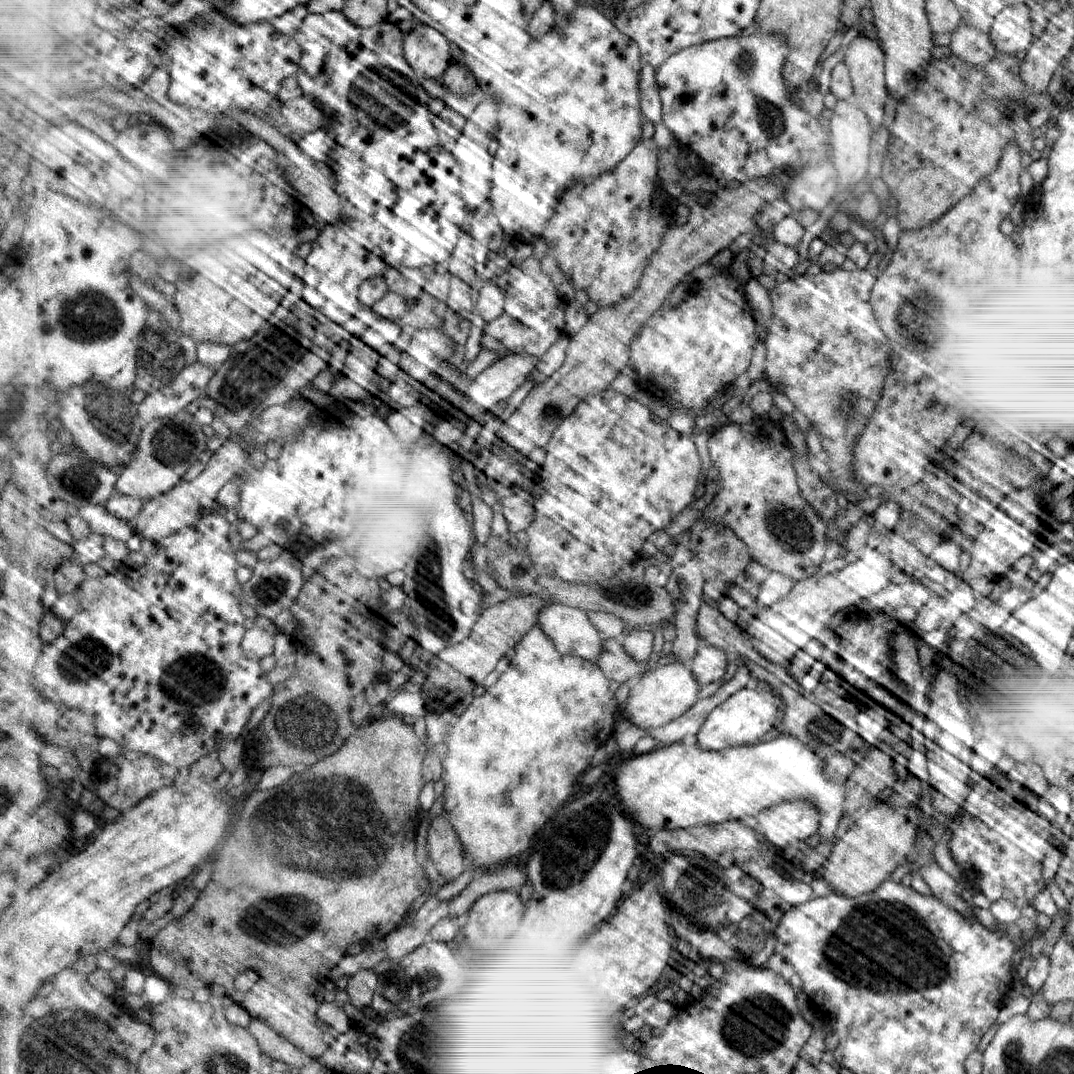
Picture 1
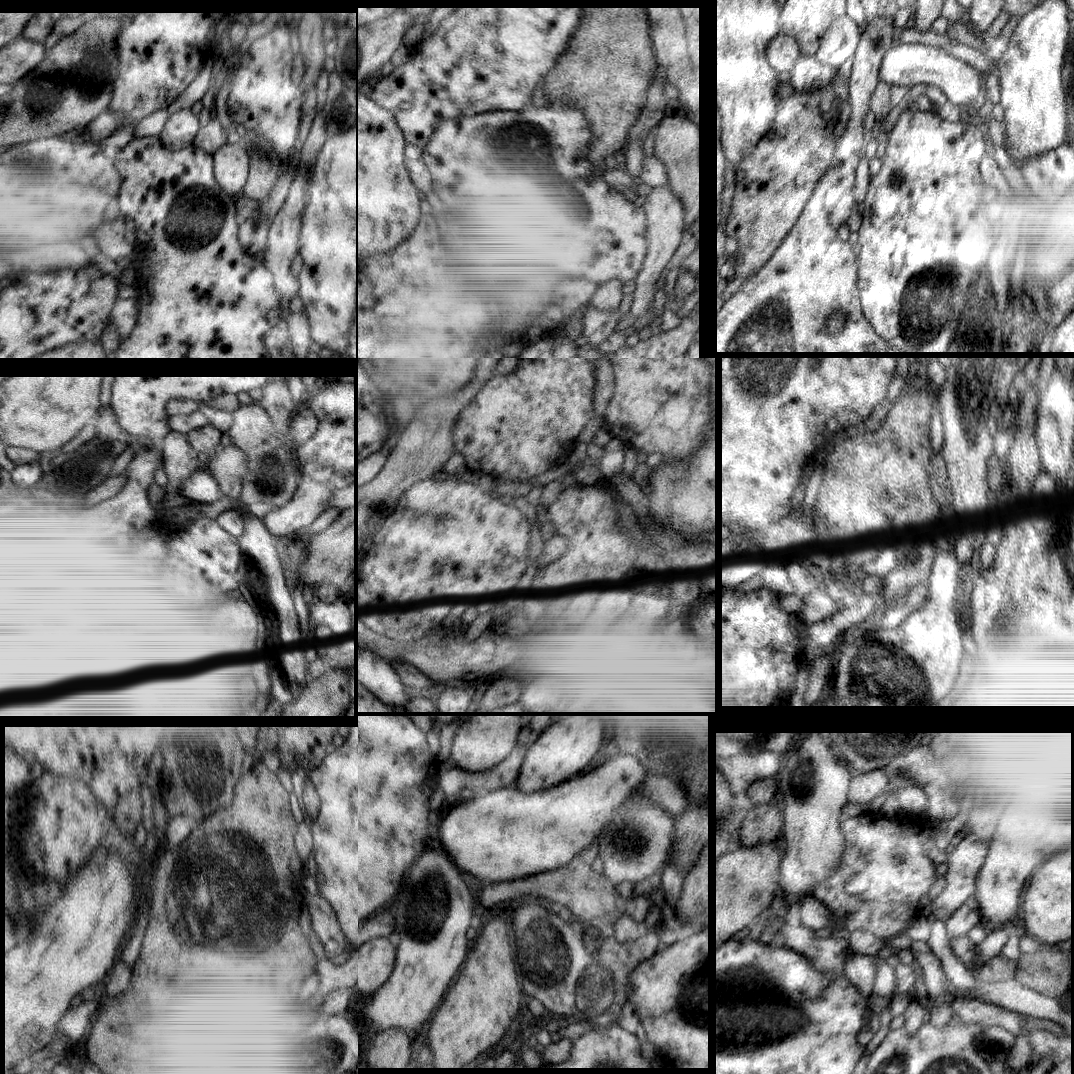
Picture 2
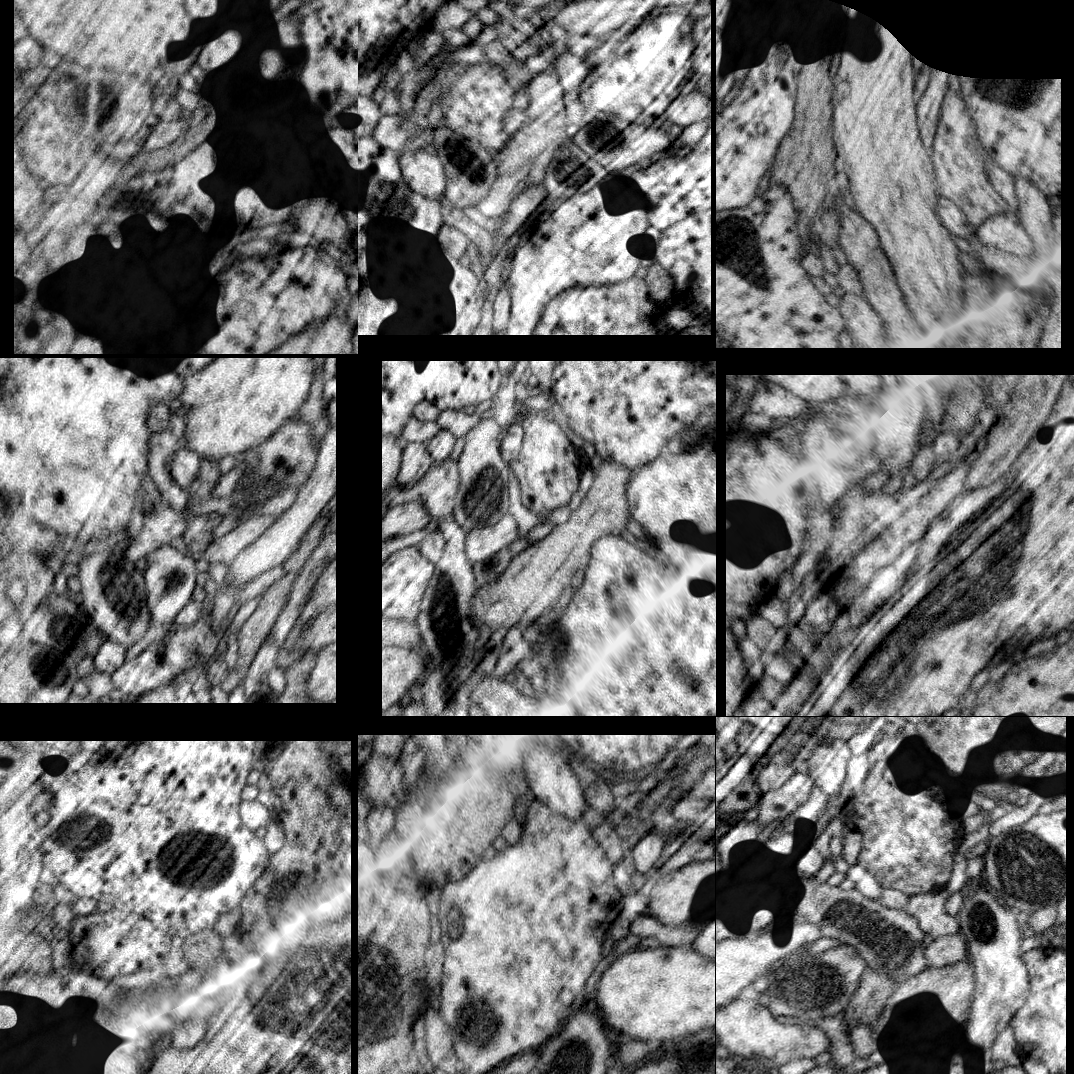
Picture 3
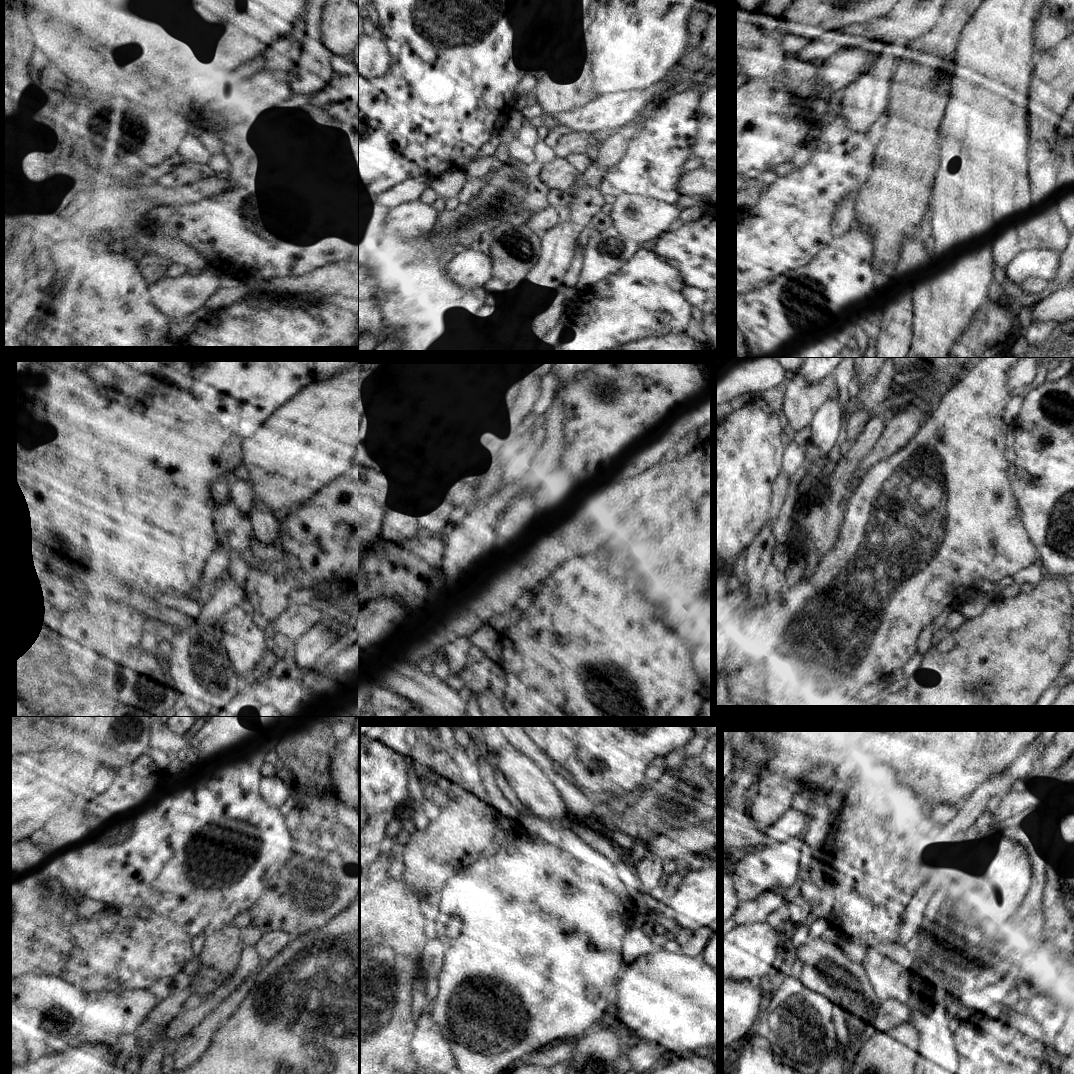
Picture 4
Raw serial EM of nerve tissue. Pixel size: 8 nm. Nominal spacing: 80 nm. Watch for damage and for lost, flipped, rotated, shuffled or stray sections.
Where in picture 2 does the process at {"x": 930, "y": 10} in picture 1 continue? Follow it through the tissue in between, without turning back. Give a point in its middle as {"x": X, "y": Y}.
{"x": 783, "y": 51}

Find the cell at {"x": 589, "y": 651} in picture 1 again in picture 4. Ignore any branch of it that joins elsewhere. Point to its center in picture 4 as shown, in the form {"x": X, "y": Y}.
{"x": 539, "y": 793}

